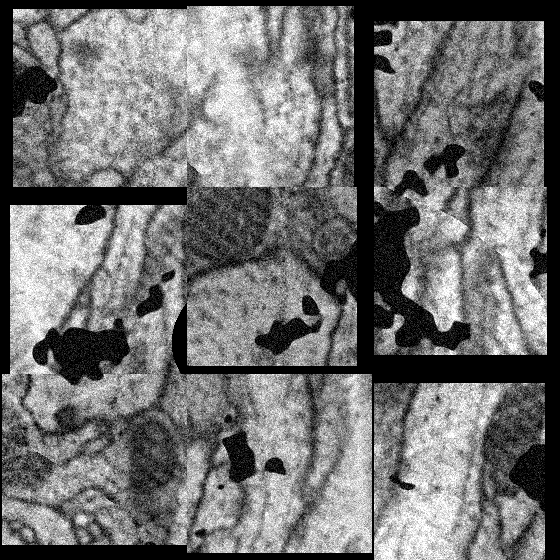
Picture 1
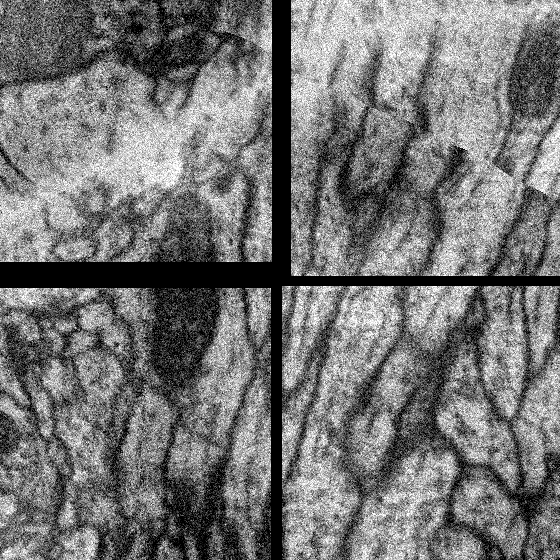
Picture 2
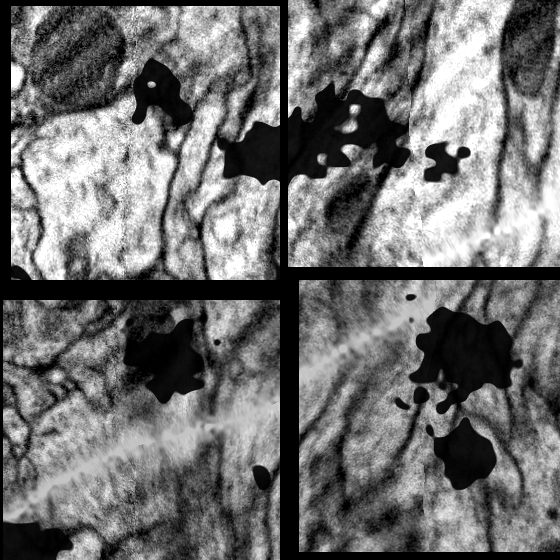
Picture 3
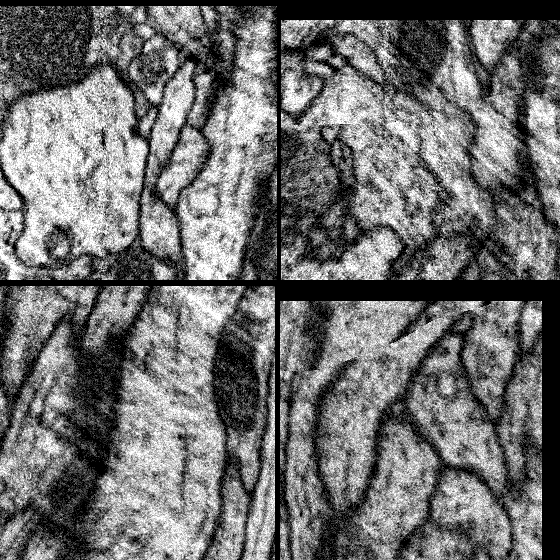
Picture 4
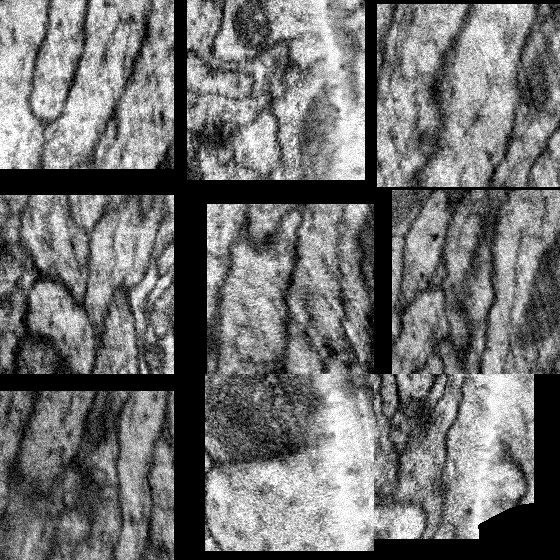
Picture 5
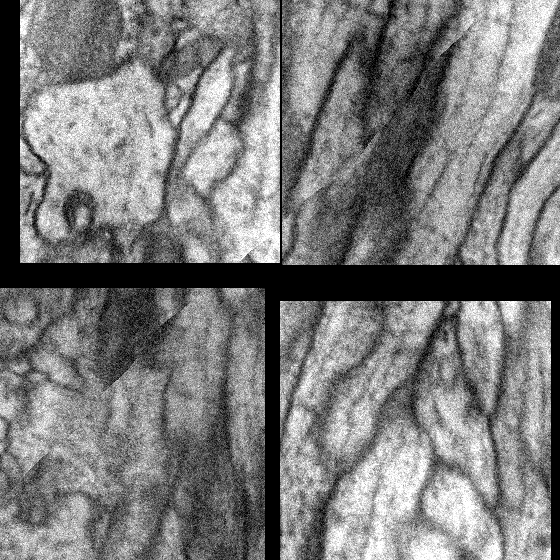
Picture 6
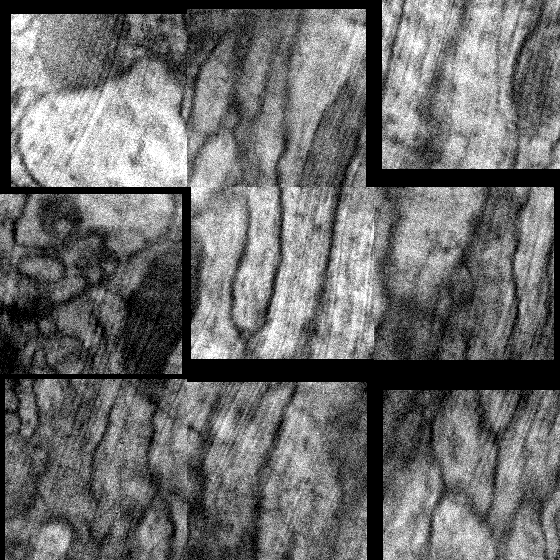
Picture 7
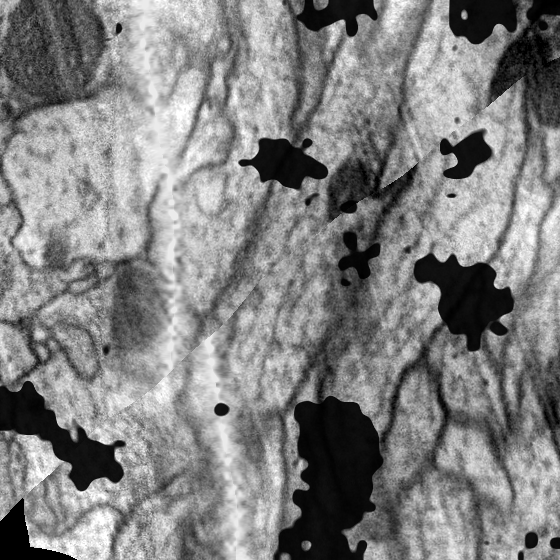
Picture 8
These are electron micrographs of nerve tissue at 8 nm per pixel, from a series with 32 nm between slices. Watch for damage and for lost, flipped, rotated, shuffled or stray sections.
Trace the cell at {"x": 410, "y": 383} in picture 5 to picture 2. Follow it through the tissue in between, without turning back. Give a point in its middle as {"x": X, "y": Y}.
{"x": 57, "y": 378}

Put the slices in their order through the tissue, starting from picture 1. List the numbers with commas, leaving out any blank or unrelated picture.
1, 8, 3, 4, 6, 2, 7, 5

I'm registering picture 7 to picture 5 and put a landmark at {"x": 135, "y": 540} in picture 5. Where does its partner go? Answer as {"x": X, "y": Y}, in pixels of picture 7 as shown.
{"x": 531, "y": 330}

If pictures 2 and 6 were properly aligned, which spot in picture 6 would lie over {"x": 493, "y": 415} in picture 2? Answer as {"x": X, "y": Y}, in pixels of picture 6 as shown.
{"x": 472, "y": 412}

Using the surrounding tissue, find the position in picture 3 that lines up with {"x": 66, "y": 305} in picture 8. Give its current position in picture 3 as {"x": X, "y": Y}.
{"x": 83, "y": 350}

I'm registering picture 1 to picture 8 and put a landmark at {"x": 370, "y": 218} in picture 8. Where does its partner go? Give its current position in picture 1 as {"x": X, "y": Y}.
{"x": 515, "y": 81}

